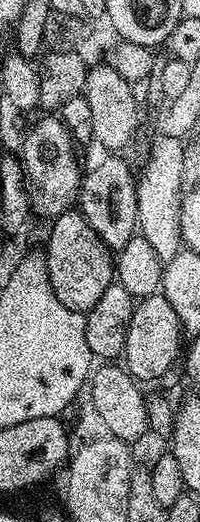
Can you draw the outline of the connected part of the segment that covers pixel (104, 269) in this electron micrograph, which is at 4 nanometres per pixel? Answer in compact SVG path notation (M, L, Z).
M76 208L52 218L50 225L49 242L43 246L43 252L51 287L63 307L84 315L99 303L103 291L115 284L114 250L107 248L95 227Z

